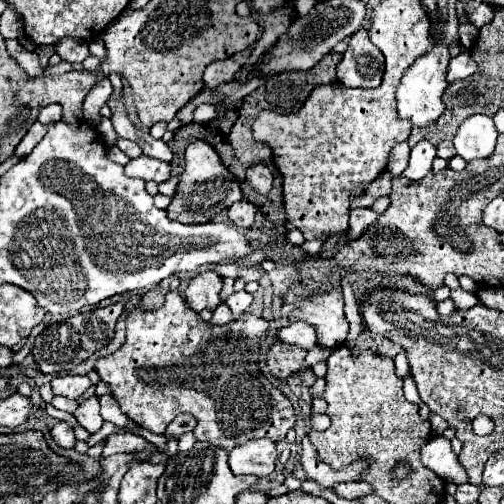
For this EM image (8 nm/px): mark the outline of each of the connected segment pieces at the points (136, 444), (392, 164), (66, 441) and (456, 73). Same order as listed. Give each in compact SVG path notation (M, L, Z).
M111 433L105 439L105 447L103 447L103 457L109 457L113 453L137 453L143 449L151 449L153 445L147 443L143 437L135 435L135 433Z
M399 143L397 149L393 149L391 155L389 155L387 171L391 175L401 175L405 171L405 167L407 167L407 161L409 161L409 145L407 143Z
M61 421L57 423L55 427L51 427L51 437L55 439L55 443L63 449L73 449L75 447L75 435L73 435L73 429L69 423Z
M461 51L457 57L453 57L453 59L449 61L447 81L449 81L449 83L453 83L453 81L457 81L457 79L465 79L465 77L473 75L473 71L475 71L475 69L477 69L477 65L475 65L475 61L473 61L471 53Z

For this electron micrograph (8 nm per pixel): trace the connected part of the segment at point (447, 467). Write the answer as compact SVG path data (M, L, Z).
M441 435L431 437L427 441L427 445L421 449L420 459L425 467L437 473L445 481L453 481L457 485L467 481L467 473L465 473L463 465L459 463L457 455L453 453L451 441Z

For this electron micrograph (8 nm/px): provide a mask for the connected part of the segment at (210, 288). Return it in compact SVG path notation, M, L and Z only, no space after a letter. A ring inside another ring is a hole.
M201 271L197 273L189 287L187 287L187 303L197 311L201 313L203 309L211 309L215 311L217 305L221 303L221 285L223 285L223 279L215 273L215 271Z

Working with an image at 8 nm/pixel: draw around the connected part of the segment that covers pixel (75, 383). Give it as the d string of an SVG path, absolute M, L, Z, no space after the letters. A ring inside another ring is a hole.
M87 375L53 377L50 384L55 395L69 397L69 399L81 399L85 395L85 391L91 387L91 381Z

